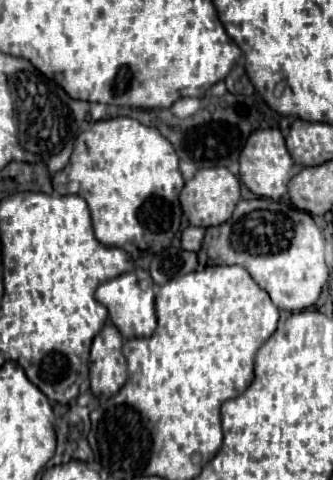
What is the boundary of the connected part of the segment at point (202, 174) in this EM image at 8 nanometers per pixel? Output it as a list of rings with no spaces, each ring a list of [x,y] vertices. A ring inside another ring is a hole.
[[[205,167],[185,183],[185,189],[181,191],[181,209],[191,225],[207,229],[225,223],[233,215],[239,195],[239,179],[227,167]]]

